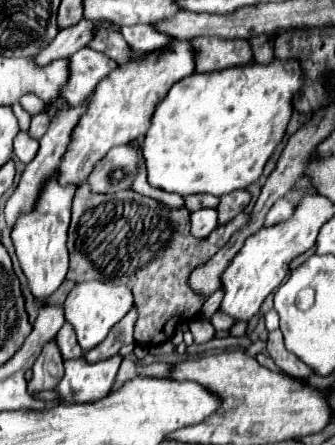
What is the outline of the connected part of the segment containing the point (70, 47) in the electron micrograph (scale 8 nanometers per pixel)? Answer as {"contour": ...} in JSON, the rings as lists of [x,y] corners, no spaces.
{"contour":[[[82,19],[78,25],[68,27],[68,29],[62,29],[62,31],[56,35],[56,39],[54,39],[46,49],[42,49],[42,51],[34,57],[34,61],[40,63],[40,67],[44,67],[44,65],[48,65],[50,61],[70,57],[72,53],[76,53],[78,49],[82,49],[84,45],[88,45],[88,41],[92,39],[92,29],[94,29],[94,25],[96,25],[96,23]]]}

